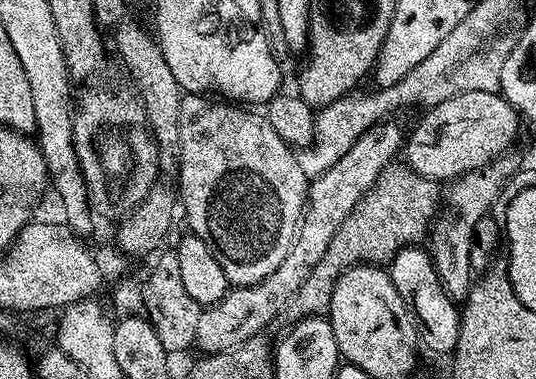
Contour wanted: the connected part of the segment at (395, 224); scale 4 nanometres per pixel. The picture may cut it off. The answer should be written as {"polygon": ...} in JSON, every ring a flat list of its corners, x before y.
{"polygon":[[405,162,388,165,364,194,364,198,360,198,352,214,344,218,340,230,336,230,336,238,328,242,324,258,320,258,304,286,300,286,300,290,290,300,289,316,299,320,308,316,327,315,332,302,332,289,342,272,358,264,389,265,390,259,399,250,425,241,440,204,438,188,435,181,425,180]]}

